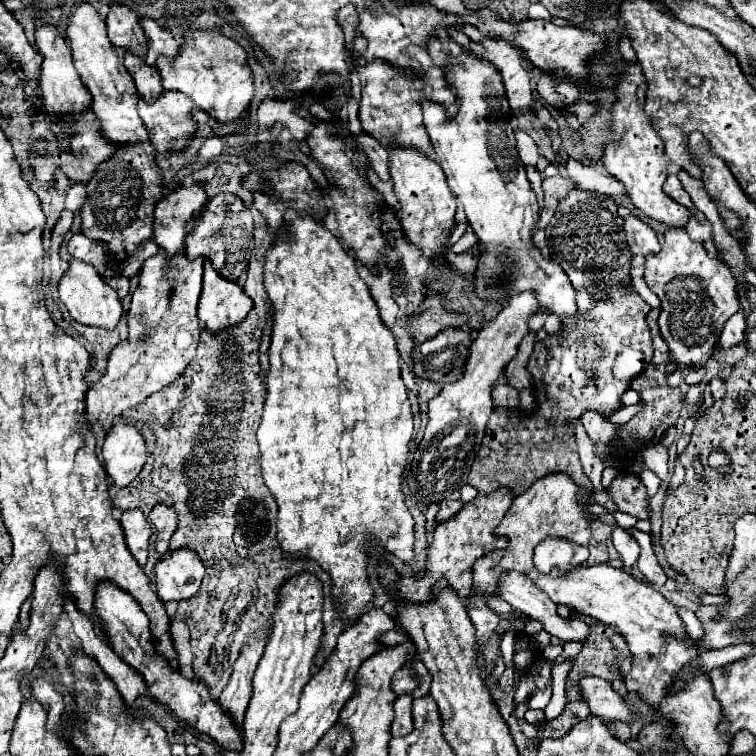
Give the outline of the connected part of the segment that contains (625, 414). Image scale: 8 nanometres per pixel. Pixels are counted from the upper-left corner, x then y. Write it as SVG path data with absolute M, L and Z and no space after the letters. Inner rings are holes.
M632 404L632 406L622 406L618 412L614 412L612 416L610 416L610 422L614 422L614 424L626 424L632 416L636 416L640 410L644 408L644 404Z

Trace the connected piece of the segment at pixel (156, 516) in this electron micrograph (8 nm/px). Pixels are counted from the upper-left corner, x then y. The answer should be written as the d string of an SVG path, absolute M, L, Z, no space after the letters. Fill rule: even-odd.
M156 504L154 510L148 514L148 520L152 522L152 526L156 528L156 550L160 554L168 552L168 542L170 536L176 530L176 512L172 512L170 506L164 504Z

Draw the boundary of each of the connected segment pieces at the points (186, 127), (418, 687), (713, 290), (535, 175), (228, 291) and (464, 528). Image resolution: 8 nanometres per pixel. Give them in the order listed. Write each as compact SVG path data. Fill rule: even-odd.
M162 90L154 102L148 102L140 96L138 114L148 128L150 142L158 152L182 150L186 138L196 130L192 122L194 102L176 90ZM174 142L174 144L172 144Z
M422 662L416 664L416 672L424 672L424 684L416 684L416 680L412 680L412 676L408 676L408 668L400 668L400 672L396 672L396 676L392 680L392 690L396 696L408 694L412 698L420 698L420 696L428 694L432 676L428 676L428 670L424 668Z
M630 214L630 220L624 220L624 234L632 254L648 254L644 280L662 302L658 326L662 338L668 342L672 362L680 368L704 366L718 344L724 322L740 310L736 278L730 266L720 258L712 258L702 242L692 242L686 228L668 228L662 250L656 232L634 214Z
M526 166L526 172L528 172L528 180L530 180L534 192L538 194L538 202L542 204L542 186L540 186L542 184L542 178L540 178L540 172L534 166Z
M204 260L204 286L198 304L198 318L204 322L204 328L218 332L228 324L238 324L246 318L252 308L250 296L232 282L218 276L212 262Z
M506 486L498 488L496 492L490 492L490 494L478 494L472 502L464 504L456 516L452 516L444 524L438 524L434 530L434 540L428 546L424 576L416 578L412 584L400 586L398 588L400 596L410 600L410 602L428 600L428 596L432 594L430 592L432 582L436 582L440 576L444 576L452 584L452 588L456 588L456 592L460 592L464 596L464 592L468 592L468 588L472 588L472 564L474 564L474 560L484 556L484 552L488 552L492 548L506 548L508 546L506 536L496 536L496 526L500 524L500 520L508 512L512 500L514 500L514 494Z

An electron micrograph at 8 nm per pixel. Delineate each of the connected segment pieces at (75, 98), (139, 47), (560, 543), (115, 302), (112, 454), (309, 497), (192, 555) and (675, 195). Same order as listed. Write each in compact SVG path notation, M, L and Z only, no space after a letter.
M40 24L36 26L35 39L36 45L44 59L41 64L40 86L42 92L42 106L48 114L58 114L58 112L70 112L70 110L84 110L90 104L90 92L88 88L82 84L76 68L74 68L74 60L72 60L72 52L66 44L66 38L60 36L58 26L52 24Z
M112 2L106 18L106 26L112 44L120 48L132 48L132 52L138 52L138 56L146 56L148 40L134 10L130 10L124 4Z
M548 536L534 550L534 566L540 572L550 572L552 566L568 570L588 560L588 546L580 546L566 538Z
M76 258L70 260L70 268L64 272L64 276L58 282L58 296L62 304L68 308L70 316L80 324L114 328L122 316L122 302L116 290L104 282L104 278L94 270L92 264L84 264L82 260Z
M118 422L106 434L102 456L104 456L104 468L112 478L114 486L124 488L140 474L146 462L144 438L138 432L138 428Z
M286 210L284 214L284 224L278 228L272 246L264 254L264 288L268 292L268 298L274 308L274 324L272 324L272 338L270 338L270 372L266 374L266 402L264 402L264 414L262 422L258 428L258 446L260 446L260 466L262 466L262 476L268 486L268 490L274 494L276 504L278 504L278 542L280 548L288 554L298 554L316 560L324 570L330 572L334 580L332 594L342 602L346 612L340 616L342 620L356 622L358 616L362 614L362 608L372 600L372 588L368 584L368 572L366 572L366 550L368 542L372 540L372 534L378 538L380 544L386 546L386 550L394 552L398 558L410 562L414 552L414 520L404 506L404 496L400 490L402 482L402 472L406 466L406 454L408 454L408 444L412 438L412 410L408 402L408 392L406 386L400 378L400 354L396 348L396 340L392 332L386 328L386 324L380 320L378 306L374 298L370 296L370 290L366 282L360 278L356 262L344 252L342 244L338 238L318 220L310 218L308 222L302 220L300 214L294 210Z
M178 548L170 552L170 558L164 558L156 564L156 592L168 600L186 600L192 598L206 574L206 566L192 548Z
M670 174L670 176L666 178L664 192L666 192L672 200L676 200L678 204L682 204L682 206L686 206L686 208L692 208L692 200L690 200L688 192L682 188L682 184L680 184L680 180L678 180L676 174Z

